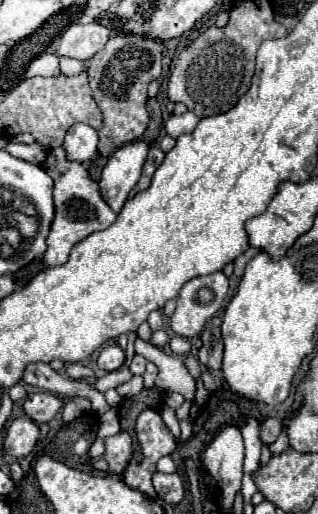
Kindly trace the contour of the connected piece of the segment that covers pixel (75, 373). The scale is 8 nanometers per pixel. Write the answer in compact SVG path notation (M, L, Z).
M76 363L69 364L66 368L66 373L72 379L83 379L94 376L94 372L90 368Z

